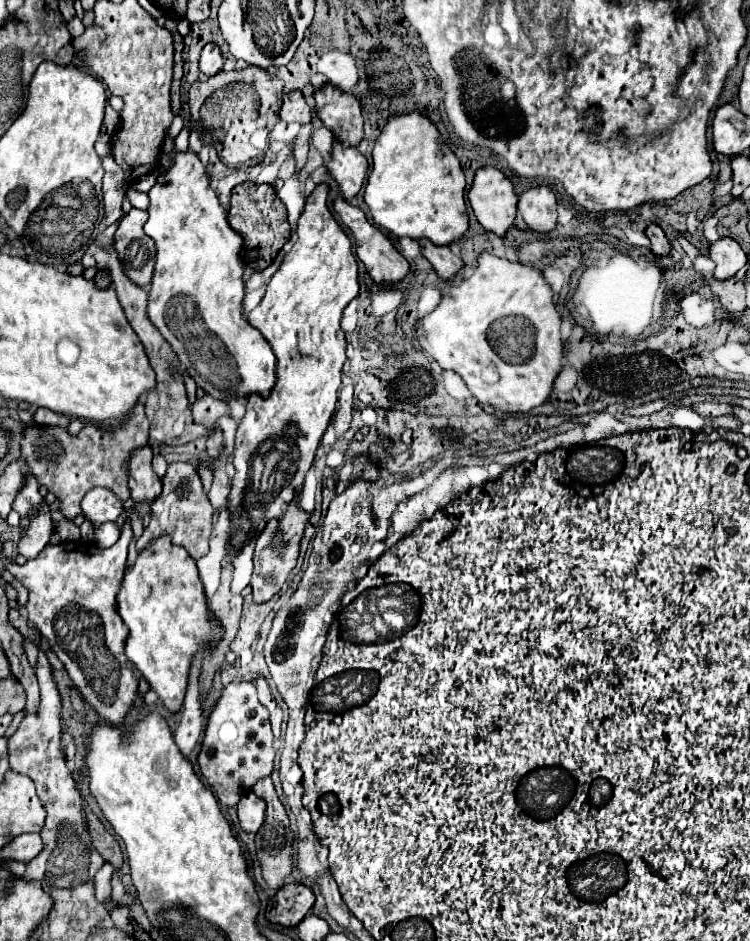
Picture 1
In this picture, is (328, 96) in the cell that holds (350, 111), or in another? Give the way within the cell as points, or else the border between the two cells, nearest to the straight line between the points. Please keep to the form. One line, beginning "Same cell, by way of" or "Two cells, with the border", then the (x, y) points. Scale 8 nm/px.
Same cell, by way of (339, 106)

